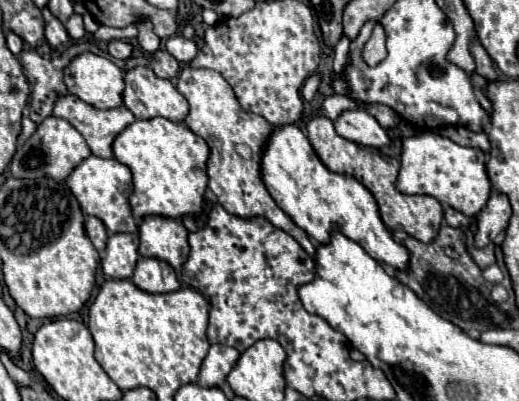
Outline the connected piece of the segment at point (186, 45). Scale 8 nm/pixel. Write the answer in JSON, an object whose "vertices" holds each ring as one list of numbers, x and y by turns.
{"vertices":[[171,36,165,42,165,50,177,58,181,64,189,64,197,56,197,46,193,40,185,40,183,36]]}

